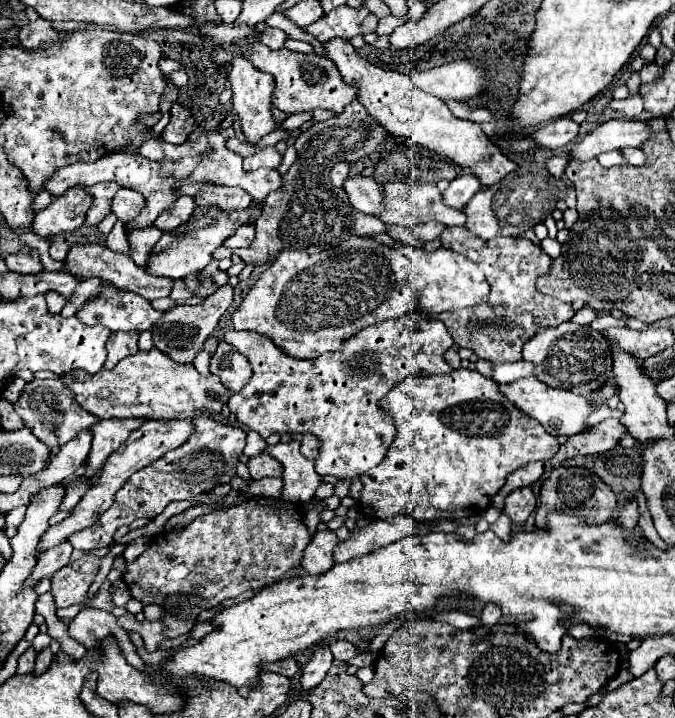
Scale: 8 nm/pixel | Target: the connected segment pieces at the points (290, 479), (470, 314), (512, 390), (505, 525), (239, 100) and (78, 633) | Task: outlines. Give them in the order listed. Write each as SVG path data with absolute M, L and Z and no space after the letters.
M292 439L290 443L278 443L274 447L266 447L264 453L278 459L284 467L282 499L292 503L306 503L314 497L318 485L322 483L322 475L314 471L314 461L300 453L300 441Z
M446 227L440 235L442 247L464 253L470 261L482 267L490 283L490 301L472 309L440 313L438 319L446 325L448 333L460 347L472 349L480 359L492 363L500 361L518 361L522 359L522 347L530 341L542 327L560 325L574 317L572 303L564 303L556 297L542 295L536 289L536 281L542 275L550 273L552 259L532 241L522 237L498 236L484 241L470 233L466 227Z
M524 377L524 379L518 379L510 385L500 385L500 391L514 405L518 405L526 415L538 419L550 435L570 437L570 435L580 435L582 431L588 431L590 429L590 425L586 425L588 415L598 409L598 403L594 403L592 399L564 391L564 389L554 389L554 387L538 381L536 377Z
M502 513L502 515L498 517L498 521L490 525L490 529L492 529L494 533L498 533L498 537L504 537L504 539L506 539L506 535L510 535L510 531L512 531L510 517L508 517L506 513Z
M258 33L250 35L250 37L244 37L244 39L238 39L238 41L232 43L234 45L234 59L230 61L228 81L230 81L230 87L234 91L232 105L234 105L240 121L242 121L242 129L246 133L246 139L248 139L248 143L256 143L262 135L274 131L274 127L276 127L276 121L272 119L272 111L270 111L272 109L272 93L274 93L274 77L254 69L250 59L246 59L244 49L250 43L258 43Z
M84 607L68 625L68 633L72 639L76 639L78 643L82 643L86 649L96 649L98 641L96 639L104 639L108 635L114 635L118 639L118 645L122 649L122 653L126 655L126 661L130 665L134 665L136 669L144 671L144 663L138 657L138 653L134 651L134 645L128 637L128 631L124 631L118 623L116 617L110 611L104 609L94 609L94 607Z

